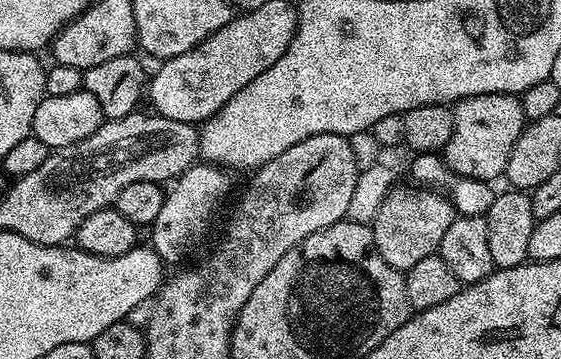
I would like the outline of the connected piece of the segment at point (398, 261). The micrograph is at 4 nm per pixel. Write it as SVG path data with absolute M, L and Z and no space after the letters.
M393 186L386 197L384 207L370 226L378 253L393 269L407 273L422 257L437 254L446 229L458 218L458 212L447 194L436 189L417 186L416 191L408 187Z

